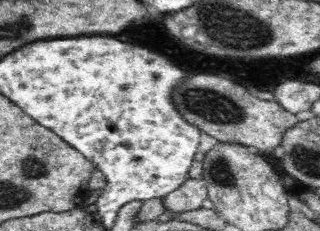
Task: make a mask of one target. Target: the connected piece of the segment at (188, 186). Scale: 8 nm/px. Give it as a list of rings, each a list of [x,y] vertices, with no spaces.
[[[189,178],[164,198],[168,212],[188,212],[202,207],[207,200],[207,186],[203,178]]]

